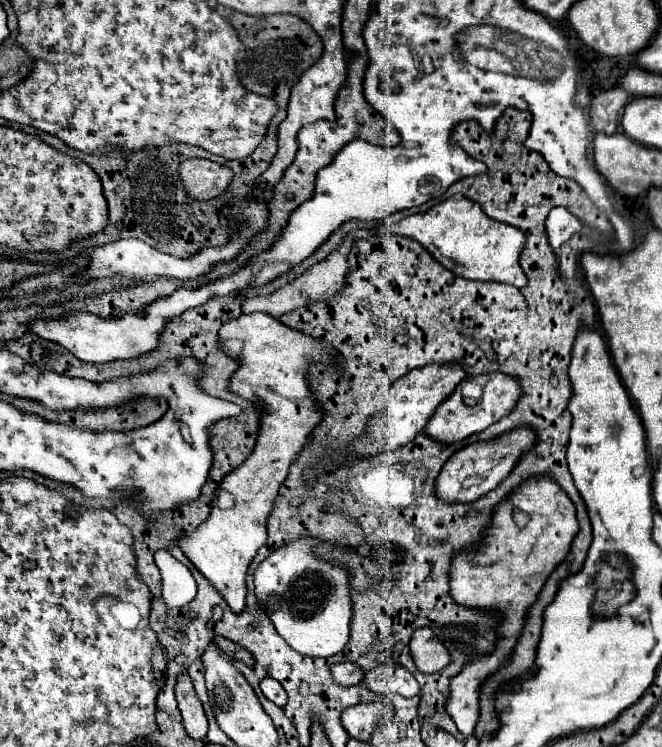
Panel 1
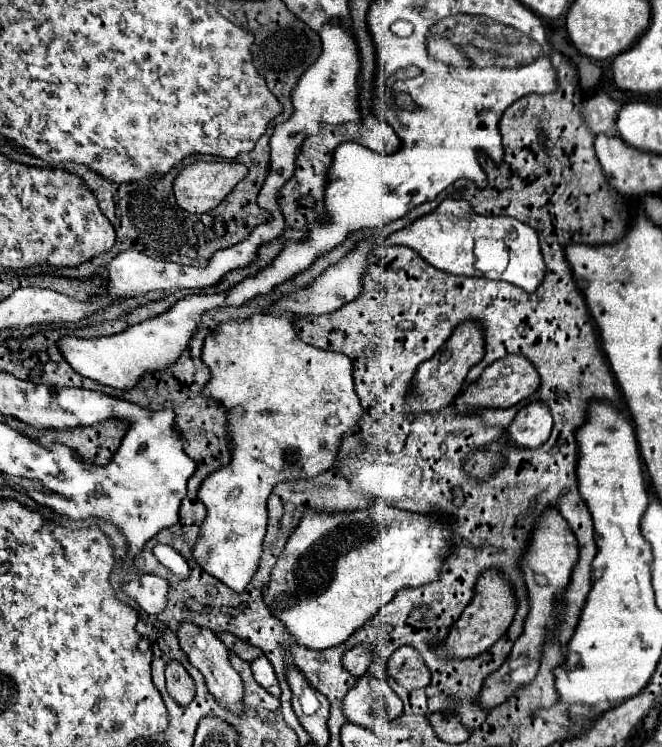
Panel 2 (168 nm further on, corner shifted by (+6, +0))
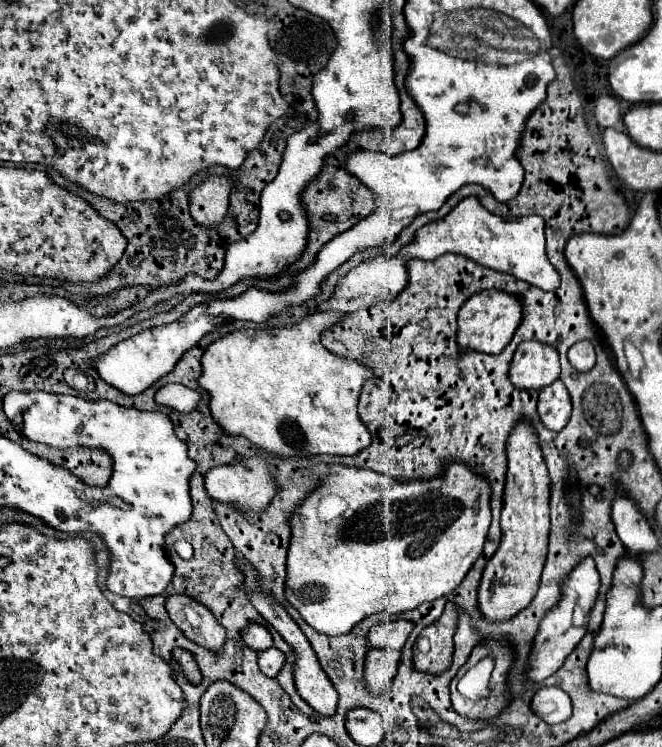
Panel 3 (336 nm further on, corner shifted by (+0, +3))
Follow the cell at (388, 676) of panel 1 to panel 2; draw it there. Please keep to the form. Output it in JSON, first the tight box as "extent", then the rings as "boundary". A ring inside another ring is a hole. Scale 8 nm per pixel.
{"extent":[387,647,431,691],"boundary":[[[399,647],[391,655],[391,659],[387,661],[387,673],[407,691],[423,689],[431,681],[427,667],[423,667],[423,659],[417,655],[413,647]]]}

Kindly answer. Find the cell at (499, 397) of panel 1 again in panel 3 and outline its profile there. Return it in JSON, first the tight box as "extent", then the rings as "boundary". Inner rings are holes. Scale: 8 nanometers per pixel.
{"extent":[511,340,559,390],"boundary":[[[527,340],[517,346],[511,362],[511,382],[519,390],[541,390],[559,378],[559,352],[555,346]]]}

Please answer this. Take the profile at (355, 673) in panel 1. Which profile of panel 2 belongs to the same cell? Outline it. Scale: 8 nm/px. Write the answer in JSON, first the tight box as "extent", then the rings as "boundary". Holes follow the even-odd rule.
{"extent":[341,645,373,677],"boundary":[[[359,645],[359,647],[353,647],[351,651],[347,651],[341,659],[341,665],[343,669],[347,669],[347,673],[351,673],[353,677],[363,677],[367,673],[367,667],[373,659],[373,653],[371,649]]]}

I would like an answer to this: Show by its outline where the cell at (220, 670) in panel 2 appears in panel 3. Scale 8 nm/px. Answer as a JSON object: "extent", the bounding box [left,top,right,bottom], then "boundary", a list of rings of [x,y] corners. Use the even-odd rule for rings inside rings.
{"extent":[165,594,225,652],"boundary":[[[173,594],[165,600],[165,608],[173,624],[195,644],[219,652],[225,644],[225,628],[209,612],[207,606],[199,604],[191,596]]]}

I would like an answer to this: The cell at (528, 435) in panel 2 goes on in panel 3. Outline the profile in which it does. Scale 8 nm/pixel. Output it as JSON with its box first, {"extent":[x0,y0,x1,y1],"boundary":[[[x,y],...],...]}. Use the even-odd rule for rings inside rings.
{"extent":[539,380,571,432],"boundary":[[[561,380],[545,386],[539,392],[539,416],[549,430],[559,432],[571,416],[571,396]]]}

